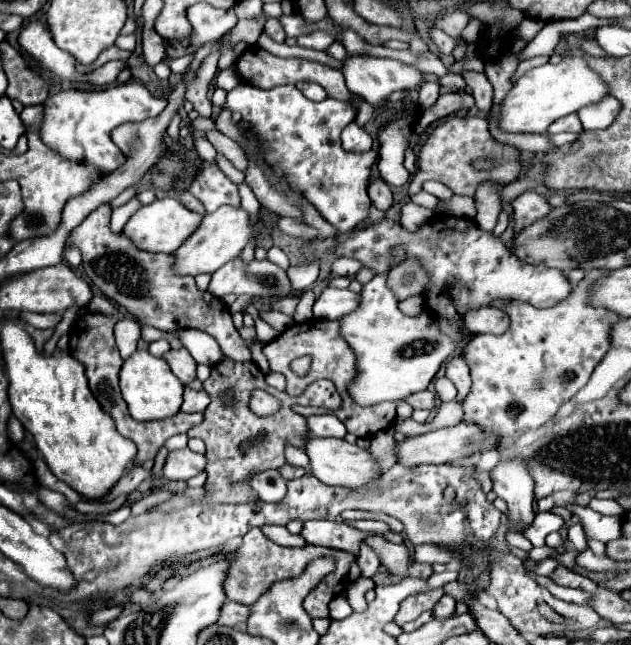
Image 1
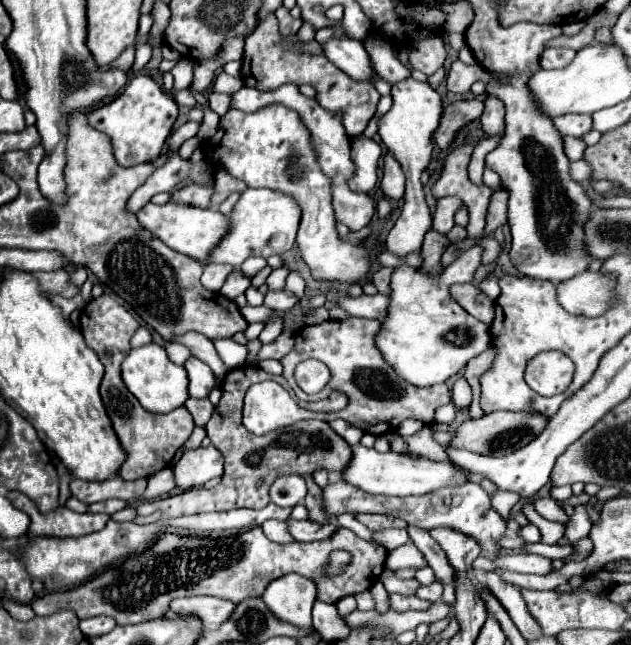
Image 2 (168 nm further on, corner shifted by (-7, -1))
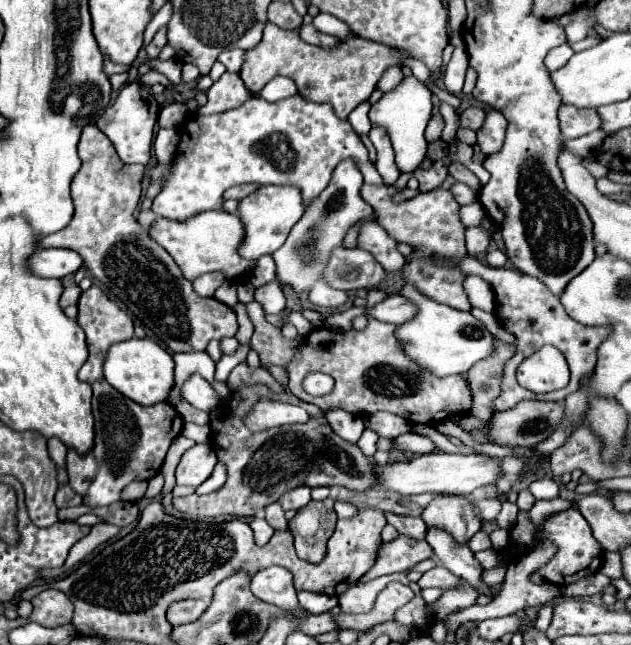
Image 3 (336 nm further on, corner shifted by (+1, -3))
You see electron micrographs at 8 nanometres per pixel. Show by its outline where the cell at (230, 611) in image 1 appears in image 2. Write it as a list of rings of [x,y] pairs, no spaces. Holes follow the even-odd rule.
[[[192,596],[176,598],[170,602],[170,610],[176,614],[196,614],[204,626],[220,626],[234,612],[234,602],[212,598],[212,596]]]

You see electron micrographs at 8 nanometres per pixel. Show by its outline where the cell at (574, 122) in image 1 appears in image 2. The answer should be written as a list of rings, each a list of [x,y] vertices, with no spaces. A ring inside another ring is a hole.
[[[564,114],[554,118],[554,128],[560,134],[570,134],[580,138],[592,130],[592,118],[588,114]]]

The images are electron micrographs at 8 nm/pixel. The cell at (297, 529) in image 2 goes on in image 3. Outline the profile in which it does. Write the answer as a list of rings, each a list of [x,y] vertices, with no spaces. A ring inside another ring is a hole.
[[[278,502],[264,508],[264,518],[274,530],[286,530],[288,528],[288,522],[284,518],[284,510],[282,510],[282,506]]]

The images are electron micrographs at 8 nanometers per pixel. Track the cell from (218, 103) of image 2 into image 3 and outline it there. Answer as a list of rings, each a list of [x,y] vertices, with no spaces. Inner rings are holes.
[[[224,72],[218,82],[208,90],[208,104],[202,106],[200,114],[216,114],[230,108],[238,108],[242,102],[250,100],[254,94],[242,84],[242,78],[232,72]]]

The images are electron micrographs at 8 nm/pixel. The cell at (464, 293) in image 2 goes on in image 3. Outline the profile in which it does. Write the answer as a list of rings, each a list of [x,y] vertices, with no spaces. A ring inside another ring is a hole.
[[[362,184],[360,196],[374,208],[378,224],[388,232],[390,238],[412,246],[414,254],[402,268],[404,282],[414,284],[418,288],[418,292],[422,292],[424,296],[430,296],[430,300],[436,300],[440,304],[468,312],[470,302],[468,302],[468,296],[462,286],[466,274],[456,264],[452,264],[452,266],[448,264],[448,260],[458,262],[458,260],[466,258],[466,242],[464,242],[466,226],[460,222],[460,216],[458,216],[460,204],[444,188],[438,188],[432,192],[422,192],[414,198],[408,198],[402,202],[394,202],[392,198],[398,190],[400,190],[398,186],[386,186],[386,184],[380,184],[380,186]]]

